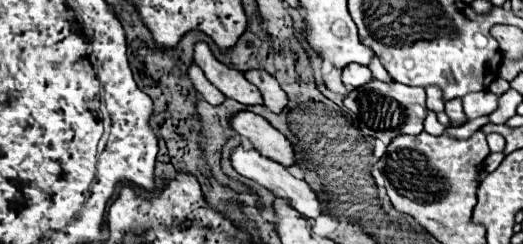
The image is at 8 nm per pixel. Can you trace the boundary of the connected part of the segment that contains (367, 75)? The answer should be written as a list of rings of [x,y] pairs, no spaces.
[[[350,64],[350,66],[346,66],[344,70],[342,70],[342,82],[344,82],[344,86],[346,86],[346,90],[354,90],[354,88],[358,88],[358,86],[364,86],[364,84],[368,84],[368,82],[372,82],[372,72],[370,72],[370,68],[364,68],[364,66],[354,66],[354,64]]]

